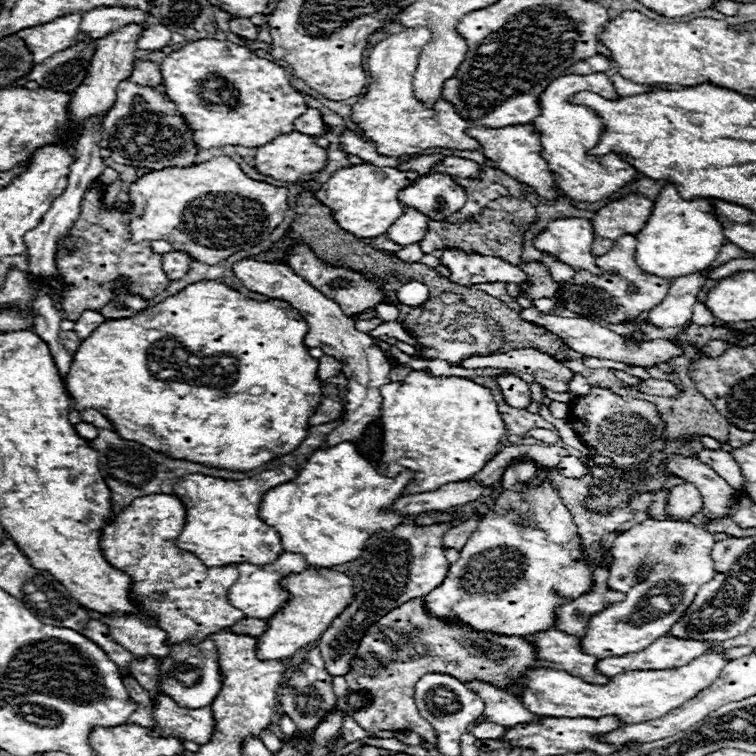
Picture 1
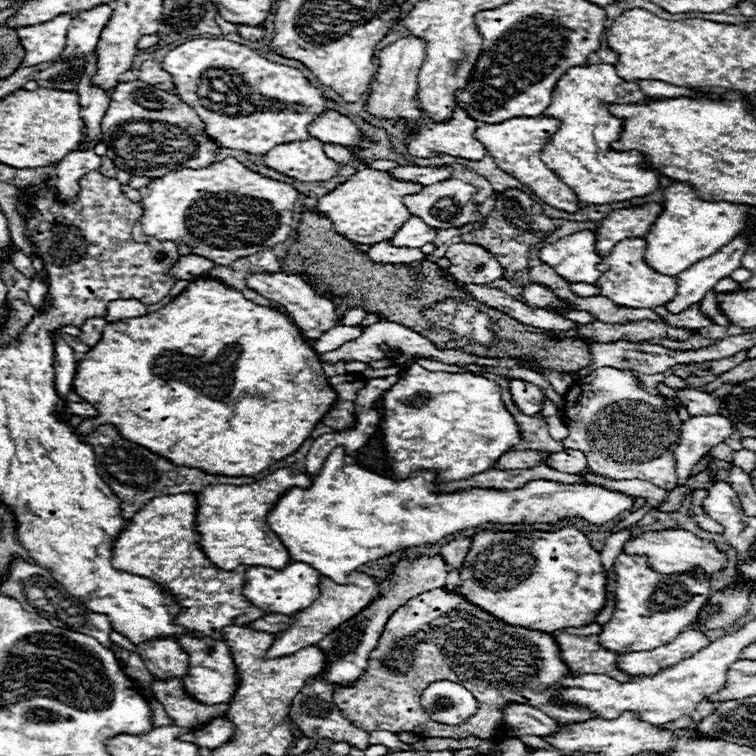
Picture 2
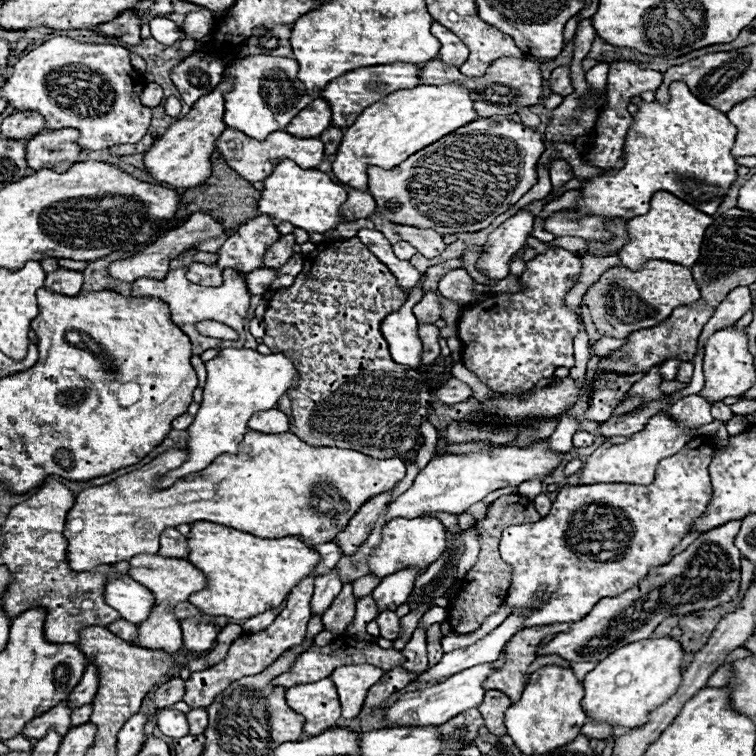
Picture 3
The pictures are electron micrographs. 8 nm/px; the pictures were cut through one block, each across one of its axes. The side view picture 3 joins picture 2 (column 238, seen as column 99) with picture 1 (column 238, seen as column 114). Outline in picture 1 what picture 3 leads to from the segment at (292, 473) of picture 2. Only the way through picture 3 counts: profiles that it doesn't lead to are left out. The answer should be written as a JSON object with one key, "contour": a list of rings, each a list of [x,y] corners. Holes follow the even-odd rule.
{"contour":[[[290,466],[264,470],[262,474],[244,480],[222,480],[204,474],[184,476],[178,484],[194,484],[194,488],[174,494],[186,508],[186,526],[178,536],[178,548],[196,554],[206,566],[228,566],[240,562],[264,566],[274,562],[282,552],[282,542],[278,532],[258,516],[258,508],[262,496],[270,488],[294,478],[296,470],[292,470]]]}

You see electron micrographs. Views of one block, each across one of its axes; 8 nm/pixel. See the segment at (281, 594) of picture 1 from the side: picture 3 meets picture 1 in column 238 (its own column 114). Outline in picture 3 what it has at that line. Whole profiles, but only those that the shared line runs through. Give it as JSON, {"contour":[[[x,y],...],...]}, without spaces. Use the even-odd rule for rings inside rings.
{"contour":[[[126,562],[114,564],[112,570],[116,572],[116,576],[108,578],[108,582],[104,586],[106,604],[112,606],[114,610],[118,610],[120,618],[124,618],[132,624],[144,622],[154,606],[152,592],[148,588],[144,588],[142,584],[138,584],[136,580],[132,580],[128,574],[124,574],[128,570]]]}

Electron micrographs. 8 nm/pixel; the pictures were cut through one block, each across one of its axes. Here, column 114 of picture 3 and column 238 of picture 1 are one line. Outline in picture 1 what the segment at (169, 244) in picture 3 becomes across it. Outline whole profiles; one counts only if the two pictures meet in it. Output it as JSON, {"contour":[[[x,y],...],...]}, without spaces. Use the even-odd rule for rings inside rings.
{"contour":[[[240,260],[232,266],[234,276],[242,280],[242,284],[258,294],[264,294],[268,298],[284,300],[294,310],[300,312],[302,320],[308,324],[308,334],[304,338],[304,344],[308,348],[320,348],[324,354],[334,356],[336,360],[342,360],[342,374],[348,380],[348,394],[346,394],[346,412],[342,416],[340,426],[326,438],[326,444],[338,444],[338,442],[354,442],[362,436],[366,426],[380,418],[380,404],[382,394],[380,388],[386,386],[388,372],[392,366],[386,362],[382,350],[378,344],[374,344],[374,338],[366,332],[360,332],[354,328],[354,320],[342,312],[342,308],[328,300],[324,294],[320,294],[316,288],[312,288],[304,278],[292,272],[286,264],[272,264],[272,262],[258,262],[258,260]]]}

